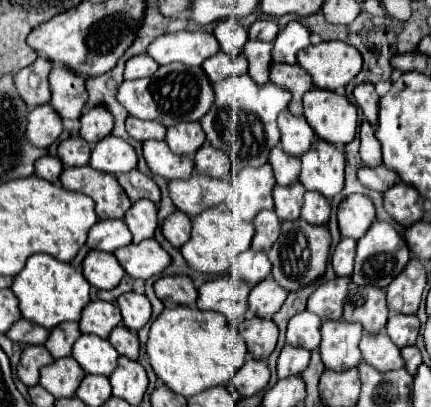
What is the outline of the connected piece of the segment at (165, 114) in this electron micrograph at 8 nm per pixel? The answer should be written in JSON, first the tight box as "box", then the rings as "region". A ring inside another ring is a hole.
{"box":[118,62,214,128],"region":[[[180,62],[160,66],[154,76],[124,82],[118,90],[118,102],[128,110],[130,116],[140,120],[156,120],[162,126],[170,128],[180,122],[196,122],[214,102],[212,84],[202,68],[192,68]]]}

